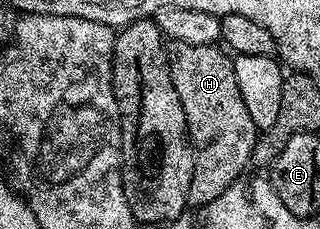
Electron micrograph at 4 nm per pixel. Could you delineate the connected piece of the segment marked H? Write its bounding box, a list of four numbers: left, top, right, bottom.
[168,43,258,208]

